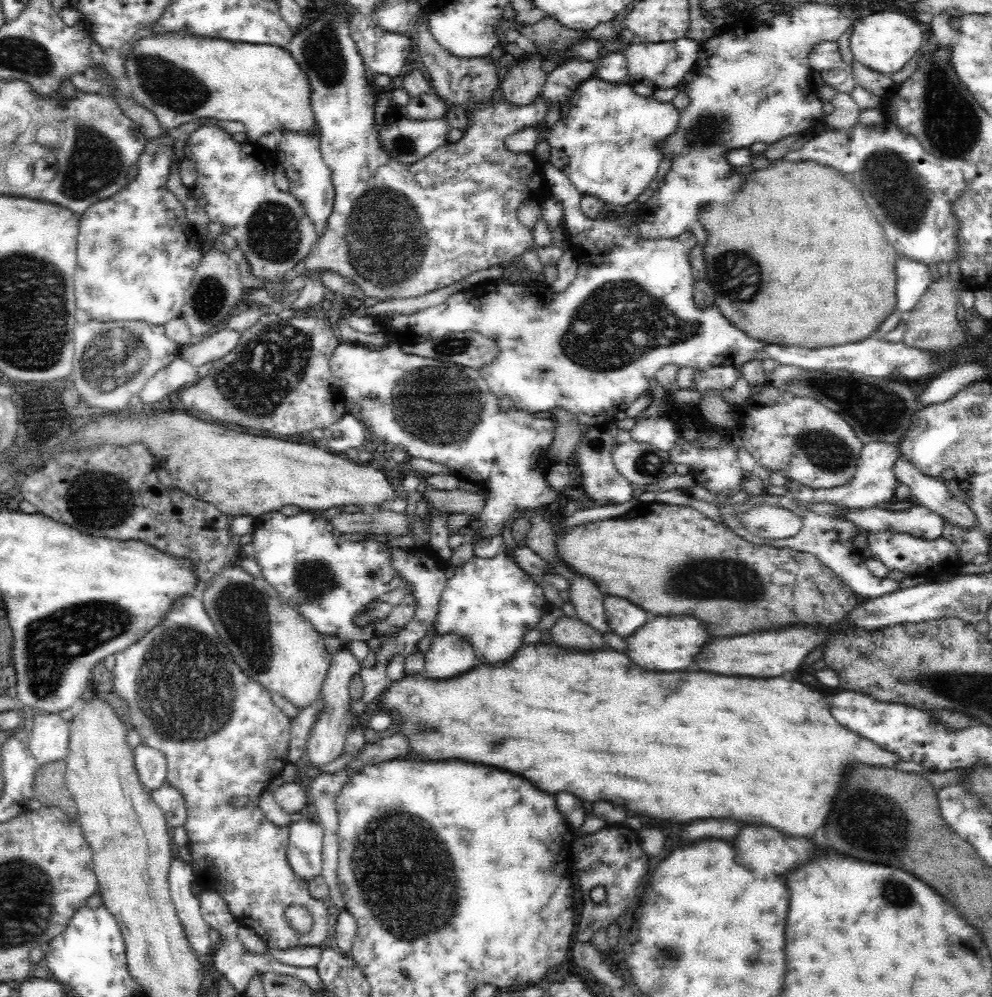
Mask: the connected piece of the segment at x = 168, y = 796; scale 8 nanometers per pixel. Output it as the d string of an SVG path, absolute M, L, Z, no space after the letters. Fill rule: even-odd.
M162 785L160 788L153 790L150 795L156 801L158 807L164 812L166 823L169 827L183 825L187 818L186 799L180 789L172 785Z

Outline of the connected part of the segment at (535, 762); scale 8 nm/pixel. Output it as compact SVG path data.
M541 642L529 644L522 643L522 646L518 646L516 652L514 652L506 662L498 662L498 664L480 664L480 666L476 664L476 668L468 669L468 672L458 673L458 676L436 679L434 677L426 677L423 673L418 675L405 674L402 678L395 681L392 677L391 683L381 690L382 694L378 694L375 708L377 708L380 713L386 713L390 716L394 716L394 712L398 714L399 725L397 732L399 731L399 734L407 740L410 754L416 756L416 760L419 761L452 760L452 758L458 760L458 758L462 758L462 760L468 760L468 762L472 763L482 762L482 764L490 764L490 766L496 766L496 768L506 768L506 770L512 770L512 772L516 772L516 774L522 774L522 776L526 776L530 782L538 784L538 788L542 788L544 792L562 792L562 790L568 790L568 792L580 796L580 800L588 800L588 802L598 802L598 800L602 800L602 802L608 802L608 804L612 804L612 806L618 804L620 808L630 810L630 812L634 812L636 816L662 818L662 820L674 820L674 822L690 822L690 820L698 820L698 818L700 818L700 820L702 820L702 818L714 818L714 814L716 814L716 818L734 818L734 820L742 820L742 822L748 824L748 826L760 827L760 824L764 824L764 826L776 828L776 830L780 830L780 832L784 832L784 834L790 834L790 836L800 836L800 834L802 834L802 836L812 836L812 832L814 832L818 826L824 824L824 816L826 816L828 810L832 808L832 796L834 796L834 792L838 790L838 780L840 780L840 776L843 776L842 772L845 771L845 768L848 765L851 765L852 763L868 763L868 765L886 766L888 762L898 761L891 752L882 750L882 747L872 743L871 740L852 732L848 727L843 727L841 724L838 724L838 721L829 711L828 702L830 700L830 694L818 694L821 689L817 686L808 686L810 682L790 682L790 680L786 680L786 678L782 678L782 676L778 676L778 678L768 678L768 680L766 680L766 678L744 678L744 676L714 676L714 674L710 674L710 672L694 672L693 669L691 670L692 672L652 672L644 670L643 668L632 664L630 659L624 653L619 653L608 647L585 652L576 649L570 650L558 646L554 642L550 644L542 644Z

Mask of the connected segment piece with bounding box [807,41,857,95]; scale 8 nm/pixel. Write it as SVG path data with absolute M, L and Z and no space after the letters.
M822 42L818 44L808 58L808 68L818 71L825 85L830 85L835 91L852 94L857 83L852 68L842 61L837 42Z

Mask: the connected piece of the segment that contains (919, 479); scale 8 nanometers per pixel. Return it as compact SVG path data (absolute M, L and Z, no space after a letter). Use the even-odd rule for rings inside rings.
M901 453L893 462L893 471L898 483L906 484L911 491L913 499L918 505L936 512L950 523L960 527L973 527L976 519L968 506L960 499L952 498L941 479L932 478L922 473L916 465L912 465Z

